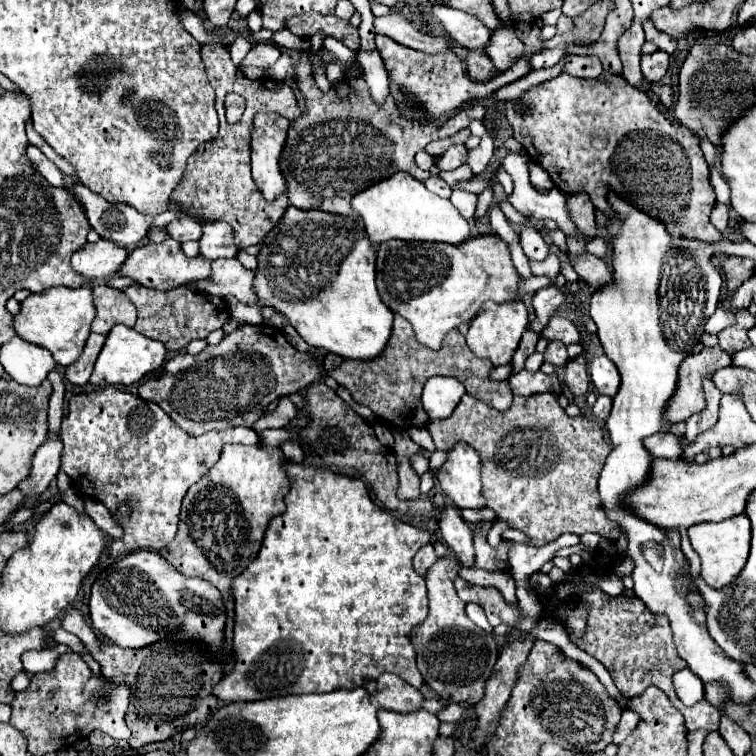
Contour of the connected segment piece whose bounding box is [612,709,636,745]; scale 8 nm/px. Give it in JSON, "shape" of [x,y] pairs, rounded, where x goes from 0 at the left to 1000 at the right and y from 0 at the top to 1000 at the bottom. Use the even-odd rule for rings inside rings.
{"shape":[[[828,938],[823,940],[823,951],[820,951],[820,956],[817,956],[817,962],[815,962],[815,967],[812,967],[812,975],[810,975],[810,983],[812,985],[820,985],[836,967],[839,967],[839,962],[841,962],[841,943],[831,943]]]}

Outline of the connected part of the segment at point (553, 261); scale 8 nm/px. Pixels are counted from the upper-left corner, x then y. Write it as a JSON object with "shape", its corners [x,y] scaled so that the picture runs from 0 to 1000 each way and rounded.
{"shape":[[[728,335],[720,348],[701,345],[701,356],[704,356],[704,364],[720,364],[720,366],[725,366],[725,369],[730,372],[730,377],[733,377],[735,366],[738,366],[738,361],[741,361],[741,343],[738,343],[738,337],[730,337],[730,335]]]}

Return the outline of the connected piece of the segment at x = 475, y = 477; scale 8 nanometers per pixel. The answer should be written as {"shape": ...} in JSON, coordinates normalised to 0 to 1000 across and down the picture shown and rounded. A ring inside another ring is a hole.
{"shape":[[[603,586],[593,597],[590,612],[579,623],[579,642],[606,673],[632,673],[643,668],[638,657],[635,604],[616,586]]]}

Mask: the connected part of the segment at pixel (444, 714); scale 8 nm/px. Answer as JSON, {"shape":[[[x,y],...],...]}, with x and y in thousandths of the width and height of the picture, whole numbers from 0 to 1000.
{"shape":[[[594,930],[578,944],[578,948],[583,955],[603,956],[611,950],[614,940],[615,937],[612,933]]]}

